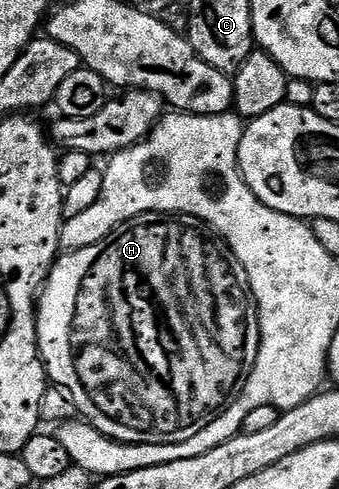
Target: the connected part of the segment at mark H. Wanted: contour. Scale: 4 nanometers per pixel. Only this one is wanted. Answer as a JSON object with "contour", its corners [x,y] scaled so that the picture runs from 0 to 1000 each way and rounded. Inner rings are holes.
{"contour":[[[445,431],[363,460],[280,501],[183,519],[145,548],[145,564],[115,597],[109,622],[109,712],[133,740],[142,773],[195,802],[224,832],[224,847],[298,881],[322,898],[351,906],[525,906],[599,885],[599,877],[667,828],[687,822],[723,793],[735,753],[752,746],[764,722],[764,648],[735,569],[717,542],[687,524],[687,513],[649,481],[605,462],[596,448],[560,440],[513,440]]]}

